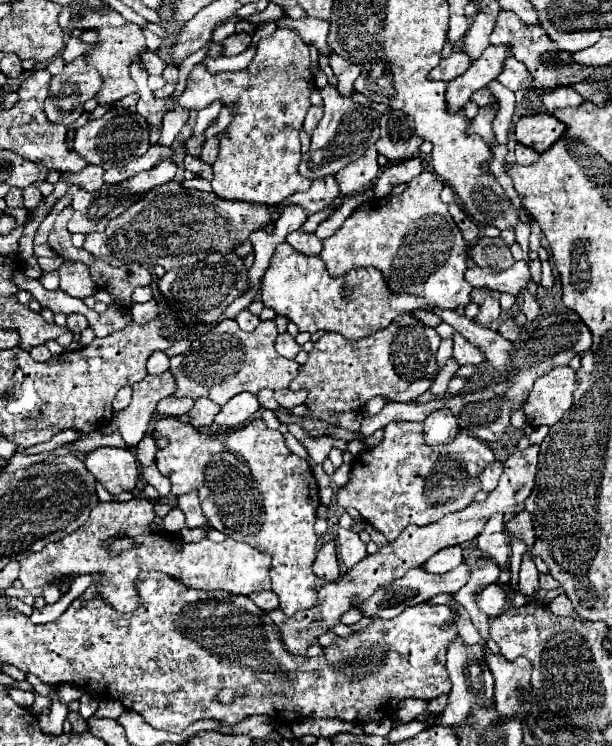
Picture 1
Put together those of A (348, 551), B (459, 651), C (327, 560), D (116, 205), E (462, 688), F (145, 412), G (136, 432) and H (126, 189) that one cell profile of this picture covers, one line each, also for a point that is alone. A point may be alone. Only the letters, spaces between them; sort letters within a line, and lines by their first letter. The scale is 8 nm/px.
A
B E
C
D H
F G

